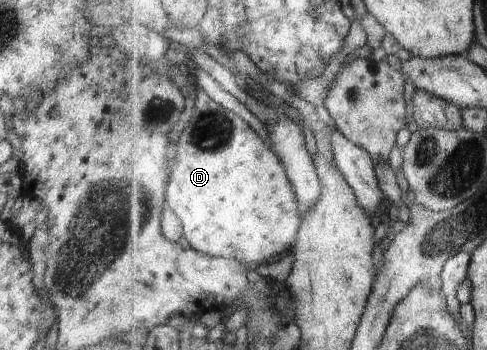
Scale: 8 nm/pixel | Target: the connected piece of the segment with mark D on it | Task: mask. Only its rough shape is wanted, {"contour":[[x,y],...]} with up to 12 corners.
{"contour":[[205,90],[167,190],[199,252],[282,260],[283,160]]}

